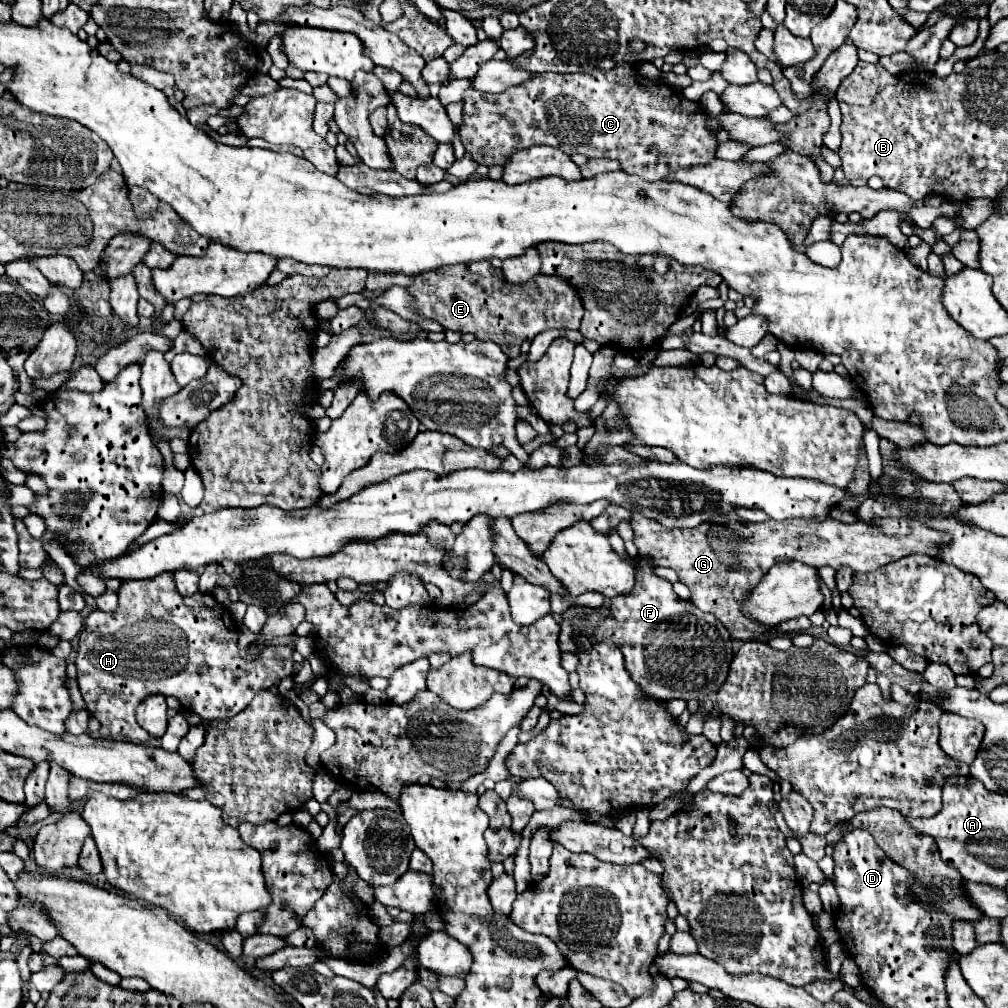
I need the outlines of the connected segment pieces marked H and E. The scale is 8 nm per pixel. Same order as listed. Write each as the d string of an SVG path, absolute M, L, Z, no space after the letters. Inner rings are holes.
M164 572L152 580L124 582L120 586L118 610L112 614L94 610L84 622L84 630L78 636L78 686L88 712L102 724L100 738L128 740L140 744L148 741L150 735L136 720L138 704L148 694L174 696L184 708L200 714L204 722L210 722L242 712L256 692L278 686L282 678L292 676L292 646L270 646L258 660L248 662L240 658L236 640L238 630L234 626L234 620L230 618L228 608L222 608L214 600L214 596L206 594L182 598L174 588L170 572ZM196 644L216 644L216 648L196 650Z
M486 260L422 272L408 290L416 298L420 314L438 320L448 330L474 334L478 340L492 340L508 358L518 358L520 344L548 328L578 330L584 316L580 298L566 280L538 274L524 284L512 286L502 278L500 270Z

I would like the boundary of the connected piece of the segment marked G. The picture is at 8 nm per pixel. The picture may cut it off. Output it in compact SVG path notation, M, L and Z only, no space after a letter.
M734 512L724 516L714 516L702 522L698 528L666 528L658 520L644 518L642 514L632 514L634 544L638 546L638 556L654 566L672 568L680 582L692 592L690 602L702 612L714 614L730 632L732 640L744 642L754 640L764 634L772 634L774 628L760 628L754 620L742 614L744 600L752 594L752 586L760 582L766 570L776 562L800 560L804 564L832 566L834 570L848 566L856 572L872 572L892 560L908 554L928 554L938 556L938 546L948 544L950 536L946 532L932 530L920 522L908 522L912 532L880 532L876 526L862 522L842 524L834 518L828 520L766 520L760 524L740 520Z

